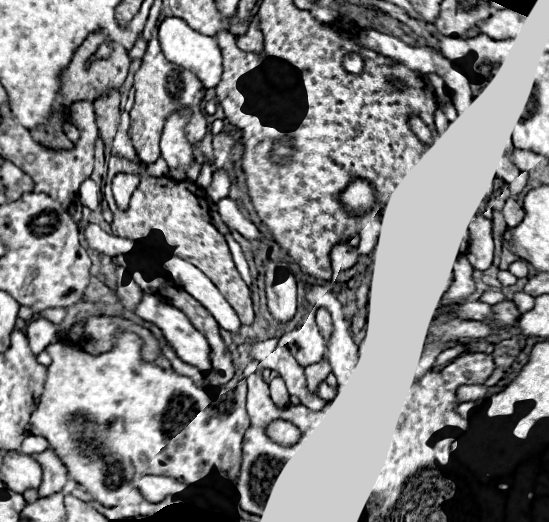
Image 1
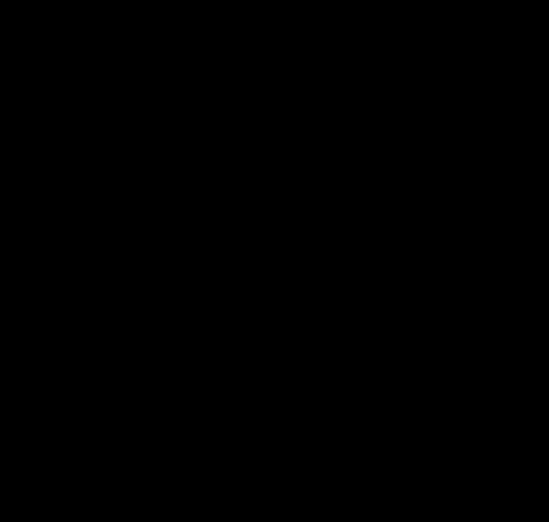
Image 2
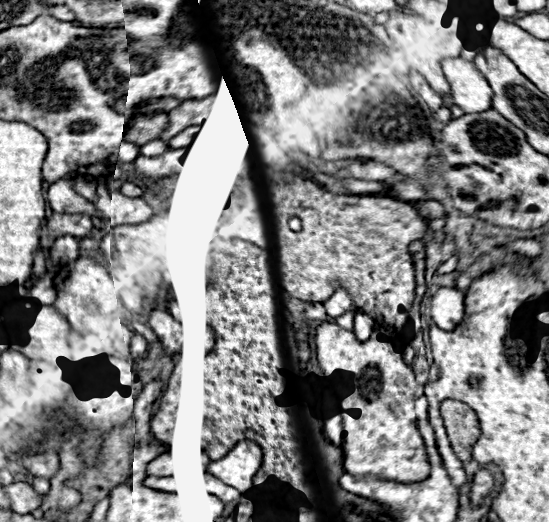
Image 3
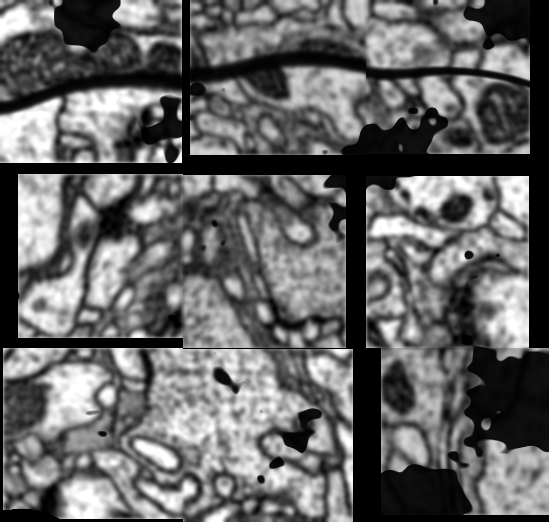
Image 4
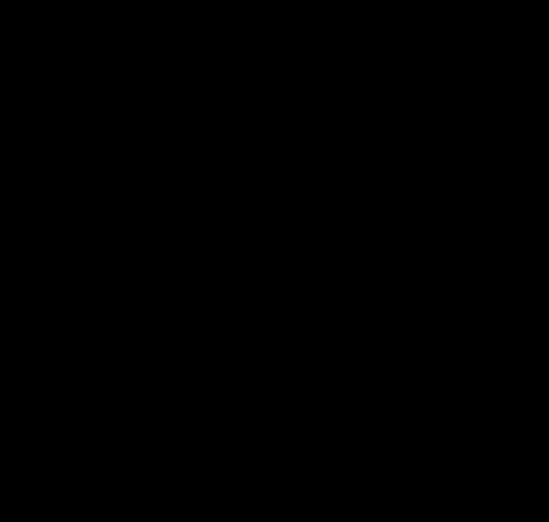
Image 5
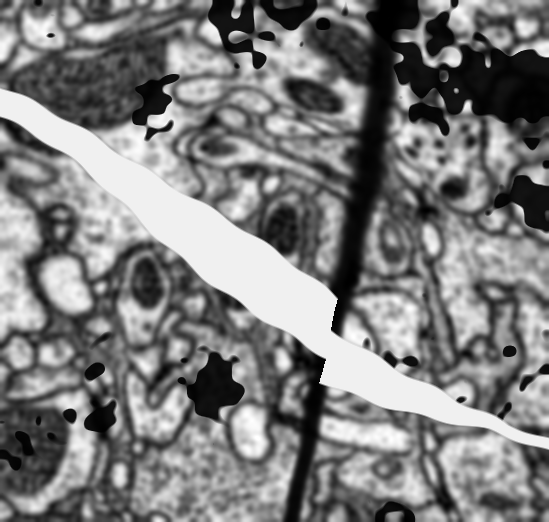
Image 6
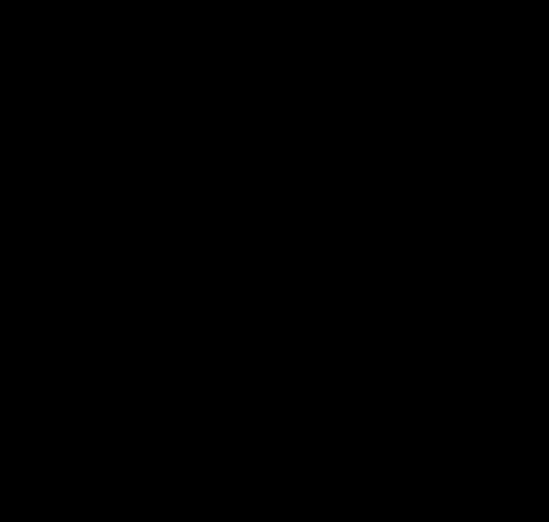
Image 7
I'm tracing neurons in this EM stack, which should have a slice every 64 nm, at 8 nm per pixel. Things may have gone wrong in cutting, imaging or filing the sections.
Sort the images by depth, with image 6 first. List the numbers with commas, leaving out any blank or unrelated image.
6, 1, 4, 3

